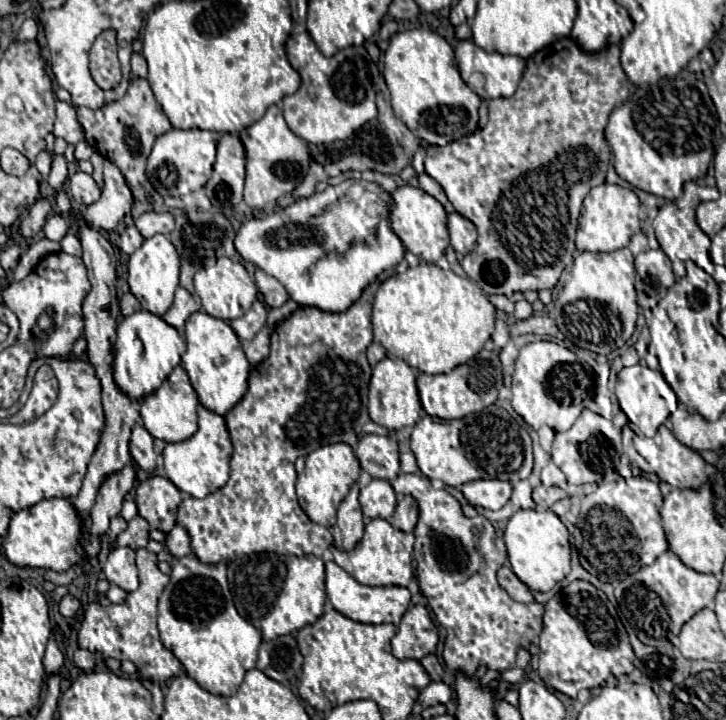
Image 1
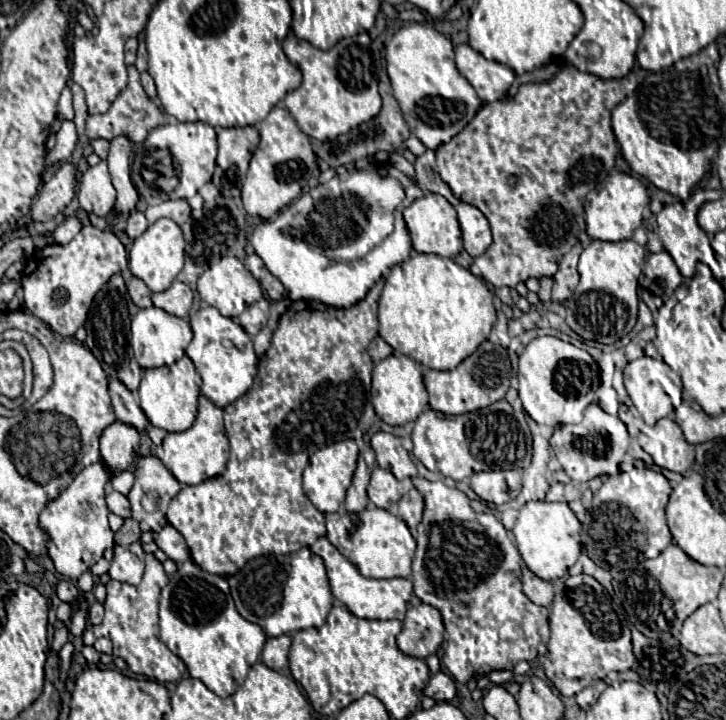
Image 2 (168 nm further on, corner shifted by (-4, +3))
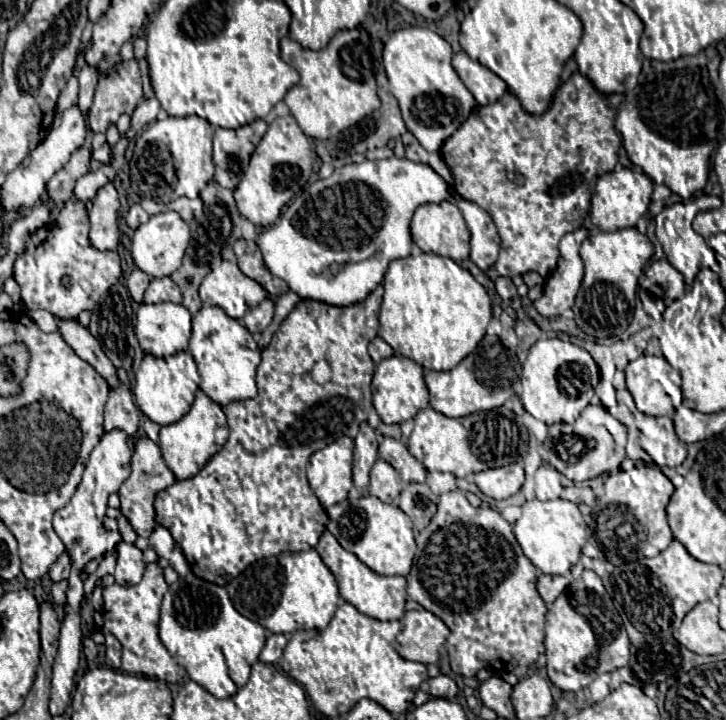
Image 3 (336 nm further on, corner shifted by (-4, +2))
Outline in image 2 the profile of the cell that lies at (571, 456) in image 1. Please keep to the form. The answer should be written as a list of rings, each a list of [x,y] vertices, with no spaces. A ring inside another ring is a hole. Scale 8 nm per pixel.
[[[591,404],[585,410],[585,418],[581,424],[559,426],[551,436],[551,448],[559,464],[563,466],[567,476],[575,482],[587,482],[603,474],[617,474],[627,446],[629,446],[629,434],[625,424],[617,416],[605,414],[597,404]]]

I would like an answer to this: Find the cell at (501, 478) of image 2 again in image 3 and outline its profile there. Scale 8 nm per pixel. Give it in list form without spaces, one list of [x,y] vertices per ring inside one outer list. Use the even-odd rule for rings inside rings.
[[[509,463],[505,467],[495,467],[475,473],[475,485],[487,497],[497,501],[515,495],[523,483],[525,483],[525,475],[521,463]]]

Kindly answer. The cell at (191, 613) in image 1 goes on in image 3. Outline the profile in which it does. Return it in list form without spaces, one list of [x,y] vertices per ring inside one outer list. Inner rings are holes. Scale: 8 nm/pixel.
[[[189,573],[169,585],[161,605],[159,637],[171,657],[185,667],[195,683],[211,695],[227,699],[247,683],[251,663],[257,661],[257,655],[265,645],[267,631],[259,623],[239,615],[223,587]]]

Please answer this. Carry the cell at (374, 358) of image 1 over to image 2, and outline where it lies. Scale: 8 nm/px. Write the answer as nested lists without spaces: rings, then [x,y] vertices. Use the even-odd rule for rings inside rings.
[[[379,336],[377,338],[373,338],[373,342],[369,344],[369,356],[373,358],[373,362],[377,364],[379,360],[383,360],[385,356],[389,356],[393,350],[391,350],[391,346],[385,342],[385,340],[381,340]]]

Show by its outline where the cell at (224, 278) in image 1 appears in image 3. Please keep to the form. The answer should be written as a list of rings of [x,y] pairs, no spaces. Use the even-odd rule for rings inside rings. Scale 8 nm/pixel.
[[[223,261],[201,283],[199,295],[203,303],[221,307],[229,317],[241,319],[247,309],[257,307],[267,291],[253,279],[241,273],[237,263]]]

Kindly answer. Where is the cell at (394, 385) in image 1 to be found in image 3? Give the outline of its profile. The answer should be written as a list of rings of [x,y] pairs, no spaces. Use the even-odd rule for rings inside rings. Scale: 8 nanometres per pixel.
[[[403,355],[383,359],[373,373],[373,407],[383,423],[401,423],[413,419],[417,411],[429,407],[429,391],[423,381],[423,367]]]

